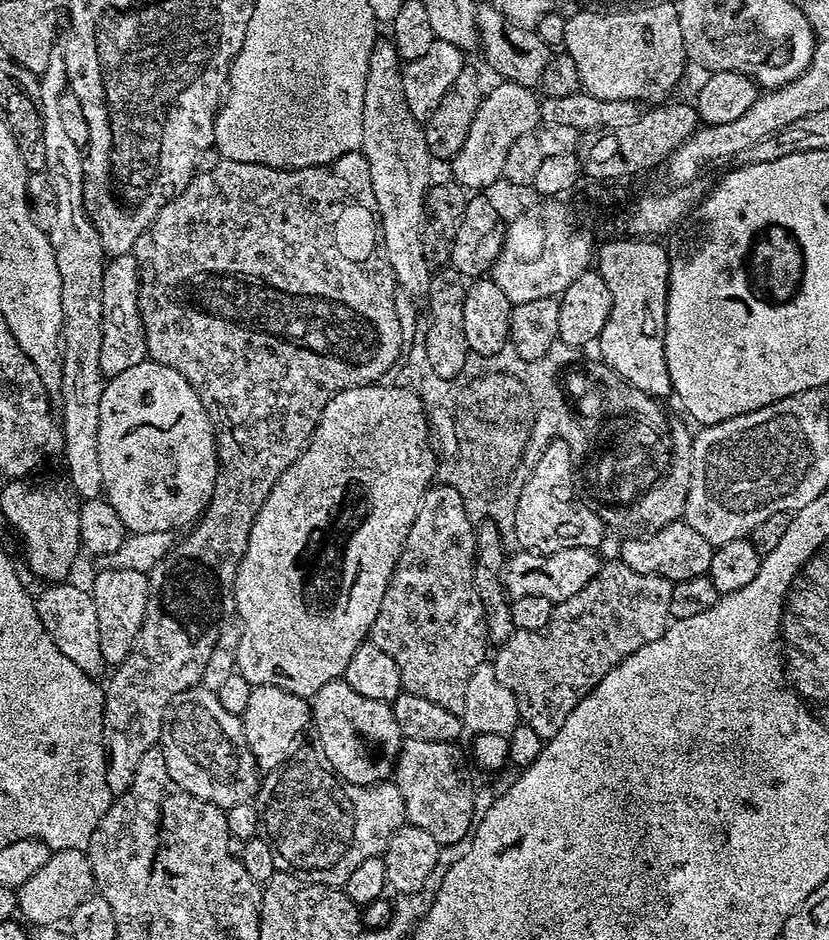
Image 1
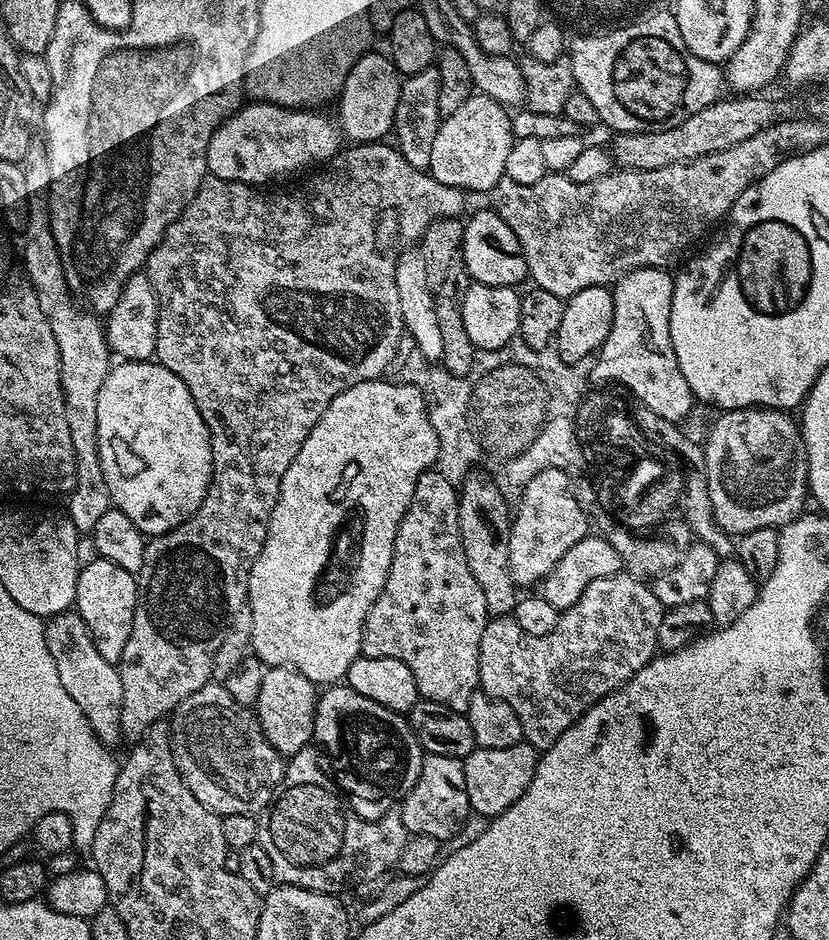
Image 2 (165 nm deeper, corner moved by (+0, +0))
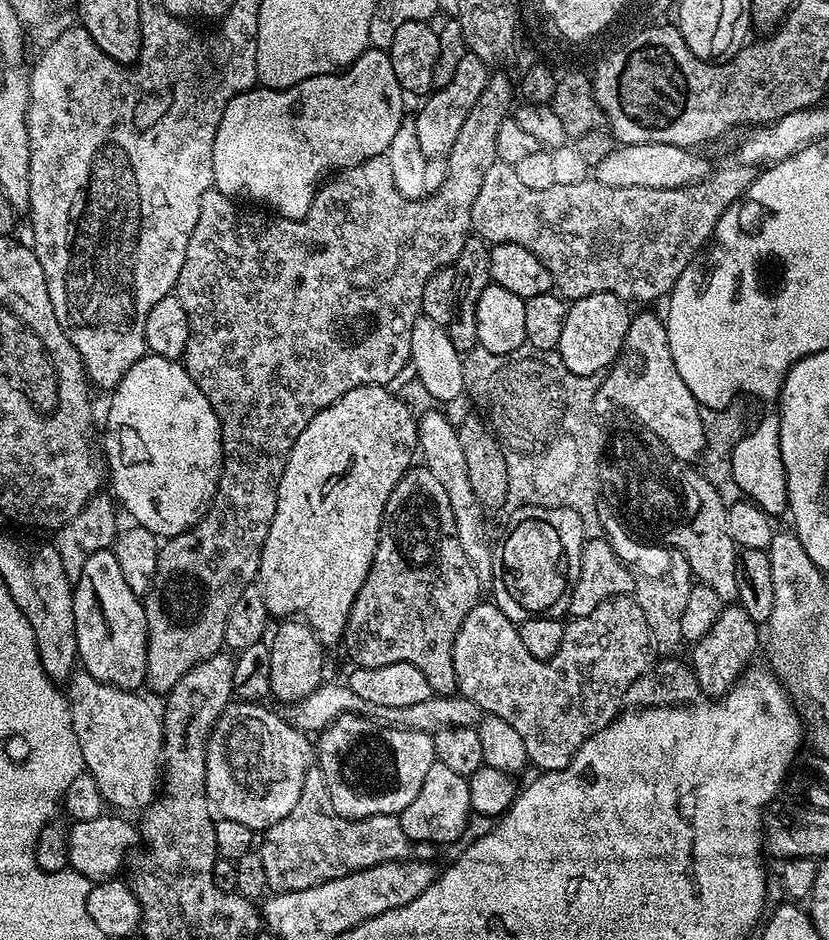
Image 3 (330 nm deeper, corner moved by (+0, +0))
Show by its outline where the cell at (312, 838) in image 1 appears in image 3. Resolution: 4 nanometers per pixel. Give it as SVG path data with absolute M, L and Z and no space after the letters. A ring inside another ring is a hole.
M319 766L312 767L306 774L302 782L302 794L294 810L290 810L290 814L286 814L282 822L267 828L263 836L264 841L261 844L259 841L258 851L262 866L266 866L266 882L273 893L306 890L310 886L318 886L322 882L330 882L346 874L354 874L363 868L378 866L391 860L406 860L410 856L410 842L406 834L402 834L399 815L370 816L366 820L347 820L345 816L339 816L330 802L326 778Z

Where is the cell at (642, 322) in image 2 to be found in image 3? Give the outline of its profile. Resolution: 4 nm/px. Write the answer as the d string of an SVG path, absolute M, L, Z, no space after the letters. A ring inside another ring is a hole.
M640 312L631 317L626 330L626 338L622 342L622 350L611 368L603 373L600 385L603 387L602 399L608 399L617 409L625 408L642 427L653 432L662 448L678 460L696 462L704 455L707 446L706 434L703 430L704 412L702 406L690 394L690 386L682 382L682 374L678 374L678 366L674 366L674 354L670 354L670 338L668 326L652 312Z

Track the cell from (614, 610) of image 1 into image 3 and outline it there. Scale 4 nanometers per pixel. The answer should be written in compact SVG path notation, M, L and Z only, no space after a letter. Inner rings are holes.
M631 595L615 596L590 614L569 619L562 646L558 646L558 654L549 660L534 658L534 654L522 646L519 627L502 614L495 602L476 604L474 610L466 614L454 638L454 674L459 695L470 698L481 713L510 722L522 737L528 763L533 769L536 767L540 772L562 770L588 739L620 715L626 690L630 690L633 682L650 667L654 641L646 626L645 605L632 599Z

